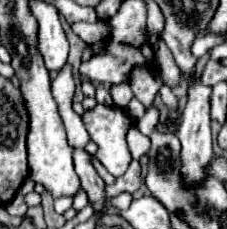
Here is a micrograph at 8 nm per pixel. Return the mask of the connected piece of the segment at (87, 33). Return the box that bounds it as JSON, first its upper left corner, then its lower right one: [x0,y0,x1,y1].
[72,21,112,45]

